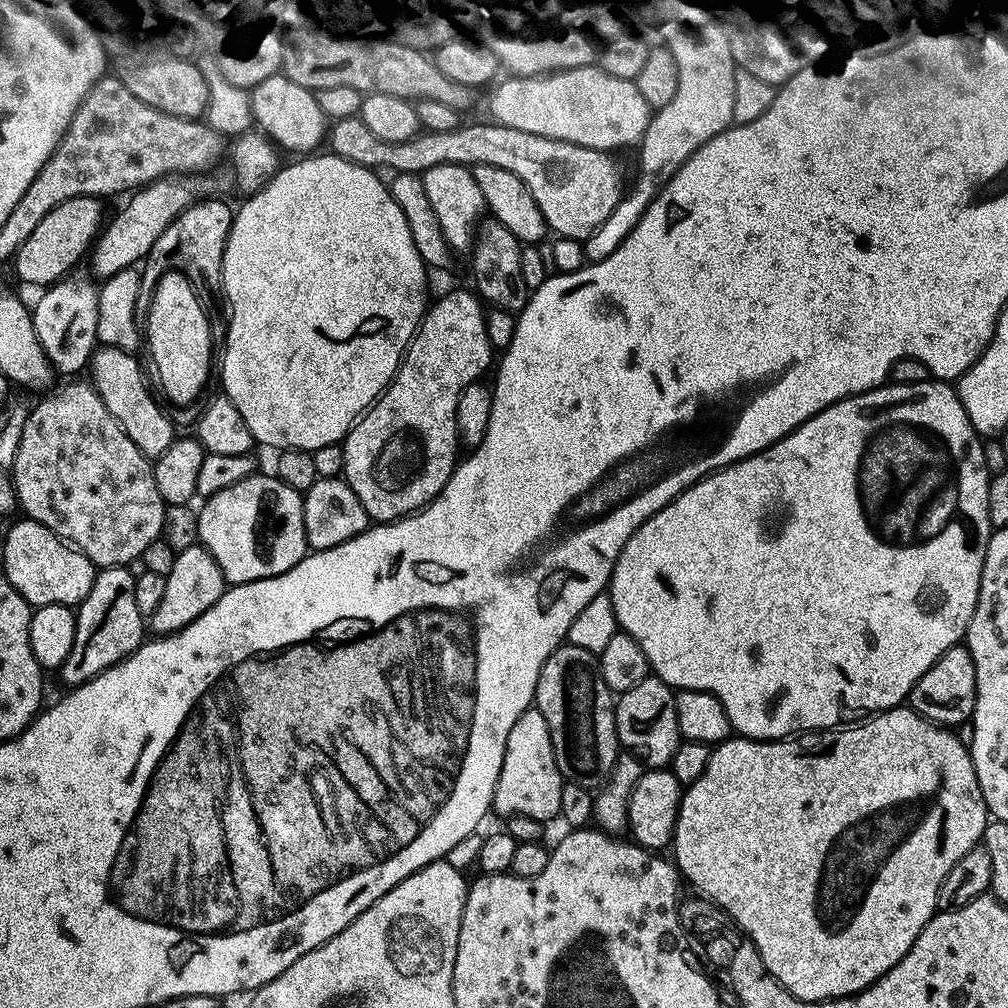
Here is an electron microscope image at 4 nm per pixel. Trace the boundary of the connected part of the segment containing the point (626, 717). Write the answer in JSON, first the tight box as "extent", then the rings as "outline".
{"extent":[616,674,682,769],"outline":[[[650,674],[638,686],[619,693],[616,705],[616,728],[619,747],[632,753],[641,765],[649,769],[667,769],[671,765],[678,746],[682,743],[676,692],[655,674]]]}

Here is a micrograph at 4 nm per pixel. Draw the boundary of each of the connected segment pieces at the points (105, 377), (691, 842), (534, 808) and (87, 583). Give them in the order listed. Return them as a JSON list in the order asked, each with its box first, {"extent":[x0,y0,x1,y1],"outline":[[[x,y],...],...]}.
[{"extent":[90,347,174,458],"outline":[[[97,347],[90,361],[90,371],[92,370],[90,383],[102,398],[106,410],[110,410],[110,414],[126,430],[130,442],[134,442],[134,446],[138,446],[138,450],[142,450],[144,456],[155,458],[161,456],[171,446],[174,433],[167,414],[152,397],[152,392],[144,381],[144,372],[134,357],[136,356],[131,351]]]},{"extent":[670,706,990,1002],"outline":[[[897,706],[894,708],[885,708],[884,711],[875,713],[865,724],[860,724],[857,728],[844,728],[839,730],[824,730],[819,734],[800,734],[795,738],[785,738],[782,740],[750,740],[747,738],[729,738],[712,748],[710,754],[710,762],[706,762],[706,770],[702,770],[702,778],[698,778],[698,782],[687,785],[683,789],[683,796],[680,799],[680,809],[677,812],[676,828],[673,831],[670,843],[670,851],[672,850],[674,863],[683,879],[688,880],[701,892],[704,896],[709,896],[718,907],[724,912],[732,915],[732,920],[745,932],[747,939],[758,950],[758,954],[762,958],[762,962],[766,966],[766,970],[787,992],[794,994],[794,998],[804,1000],[806,1002],[818,1002],[819,1000],[837,1000],[843,996],[852,996],[855,992],[861,992],[864,988],[869,988],[871,984],[878,978],[882,978],[895,964],[906,954],[906,950],[910,950],[910,946],[914,946],[914,938],[918,938],[918,934],[926,926],[926,922],[930,922],[930,918],[935,916],[938,909],[936,899],[938,898],[938,890],[942,886],[942,882],[946,878],[946,874],[950,874],[950,866],[954,866],[954,862],[958,862],[958,858],[962,858],[962,854],[966,854],[966,850],[970,850],[974,845],[981,843],[984,828],[990,823],[990,813],[986,802],[982,798],[982,790],[978,786],[978,774],[974,774],[974,762],[972,761],[972,753],[969,745],[964,744],[955,736],[955,731],[949,730],[947,727],[932,723],[926,717],[918,715],[911,706]]]},{"extent":[491,706,566,822],"outline":[[[533,706],[514,722],[510,738],[506,738],[506,750],[502,758],[502,770],[494,786],[491,811],[501,818],[525,816],[541,822],[556,820],[560,815],[562,786],[566,780],[561,776],[555,761],[554,746],[551,744],[550,730],[546,719]]]},{"extent":[2,518,97,605],"outline":[[[20,518],[4,536],[4,565],[2,571],[10,583],[27,599],[29,604],[79,605],[86,598],[94,582],[97,569],[84,557],[79,548],[55,536],[37,520]]]}]

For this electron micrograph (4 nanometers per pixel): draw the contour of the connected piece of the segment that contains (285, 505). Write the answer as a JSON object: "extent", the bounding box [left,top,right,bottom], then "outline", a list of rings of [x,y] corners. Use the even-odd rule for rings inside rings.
{"extent":[198,474,309,585],"outline":[[[253,474],[218,494],[207,497],[198,508],[199,543],[218,562],[229,585],[249,584],[282,574],[309,555],[304,525],[304,498],[275,475]]]}

